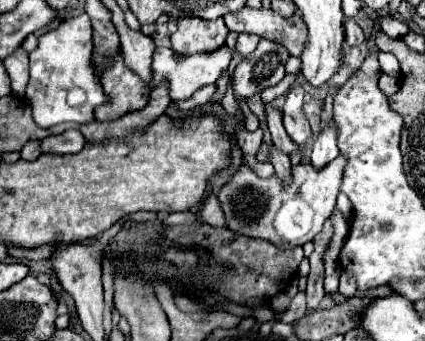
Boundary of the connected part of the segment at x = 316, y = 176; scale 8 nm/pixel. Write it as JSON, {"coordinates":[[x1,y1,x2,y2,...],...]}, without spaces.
{"coordinates":[[341,155,325,165,325,169,313,169,313,165,301,163,293,167,293,183,289,187,281,187,275,175,261,179,251,171,251,167,241,167,219,193,229,229,247,237,273,241,279,249,305,245,321,231,325,219,333,213,335,199,341,191,343,169,345,157]]}

